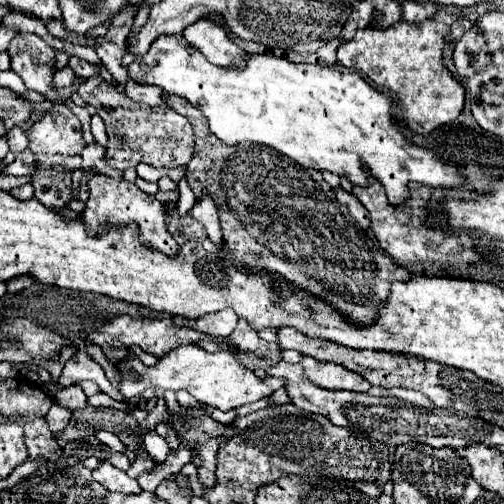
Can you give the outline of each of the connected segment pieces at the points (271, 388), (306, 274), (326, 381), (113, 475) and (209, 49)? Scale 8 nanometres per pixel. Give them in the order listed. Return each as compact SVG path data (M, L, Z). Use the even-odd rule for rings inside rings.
M195 344L179 346L179 348L171 350L155 366L145 366L133 352L127 352L121 362L115 362L115 368L121 376L119 390L125 398L135 398L135 396L143 394L147 388L173 390L173 392L187 390L199 402L211 404L223 412L249 404L249 402L255 402L259 398L271 396L277 388L285 386L283 380L277 380L277 378L269 378L269 376L259 378L255 372L243 368L243 364L239 364L227 350L207 352Z
M167 96L171 110L185 116L195 130L195 154L187 164L187 182L195 196L199 196L199 188L207 188L215 200L215 206L219 208L221 228L227 244L227 252L219 252L221 258L231 260L233 264L243 262L243 266L265 266L273 272L279 272L297 288L339 310L343 318L355 326L365 326L367 320L375 320L379 316L383 302L391 294L393 282L409 282L413 278L413 274L389 258L375 240L367 238L367 232L359 228L347 208L335 200L331 186L321 178L317 170L303 168L273 148L263 148L257 144L223 144L209 130L207 118L195 106L187 104L187 100L179 96Z
M303 356L301 366L305 370L305 376L311 382L327 390L367 392L371 388L371 384L363 376L349 372L347 368L337 366L337 364L323 364L323 362L315 362L311 356Z
M103 460L97 470L93 470L93 478L103 484L109 492L123 492L123 494L139 494L141 486L137 480L129 478L123 470L117 470L111 462Z
M197 20L195 24L187 26L183 36L197 46L211 64L227 66L227 64L243 64L245 52L227 36L223 26L215 26L213 20Z

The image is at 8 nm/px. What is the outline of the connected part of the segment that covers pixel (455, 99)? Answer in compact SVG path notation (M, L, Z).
M425 20L419 24L399 22L387 30L357 30L353 40L343 42L337 50L337 60L349 68L361 72L377 88L391 90L403 114L403 122L415 134L429 134L431 130L455 120L463 110L465 88L443 66L441 54L449 26L437 20Z

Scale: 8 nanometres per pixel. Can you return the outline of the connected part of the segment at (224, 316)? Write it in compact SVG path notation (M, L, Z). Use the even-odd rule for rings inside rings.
M221 310L217 314L207 314L199 320L193 322L191 328L209 334L209 336L219 336L219 338L227 338L237 326L237 316L233 310Z

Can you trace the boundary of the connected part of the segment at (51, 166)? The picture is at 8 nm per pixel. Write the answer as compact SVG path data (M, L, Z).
M55 104L41 120L37 120L33 124L33 136L29 138L29 150L35 154L37 166L51 172L57 172L59 168L75 172L81 168L81 152L85 146L81 123L65 104Z

